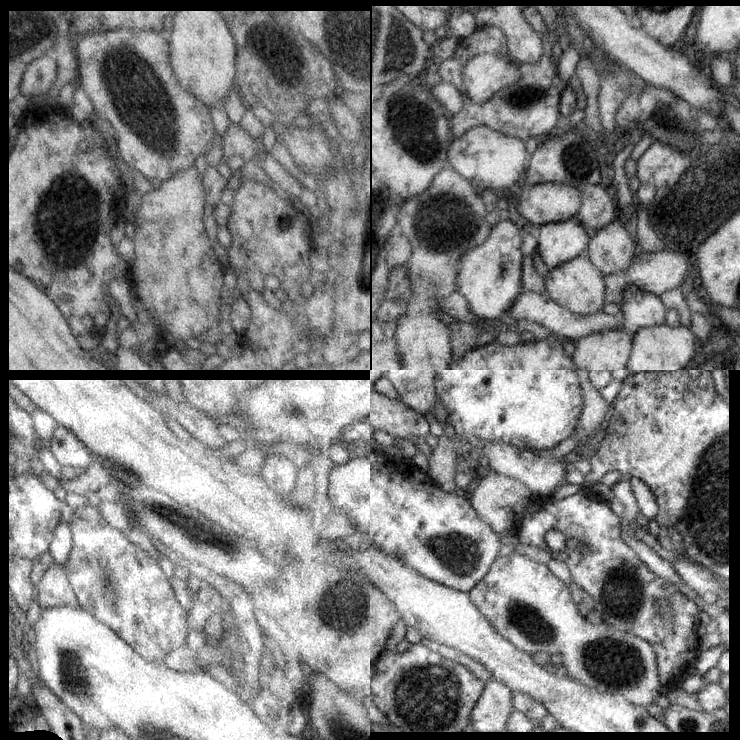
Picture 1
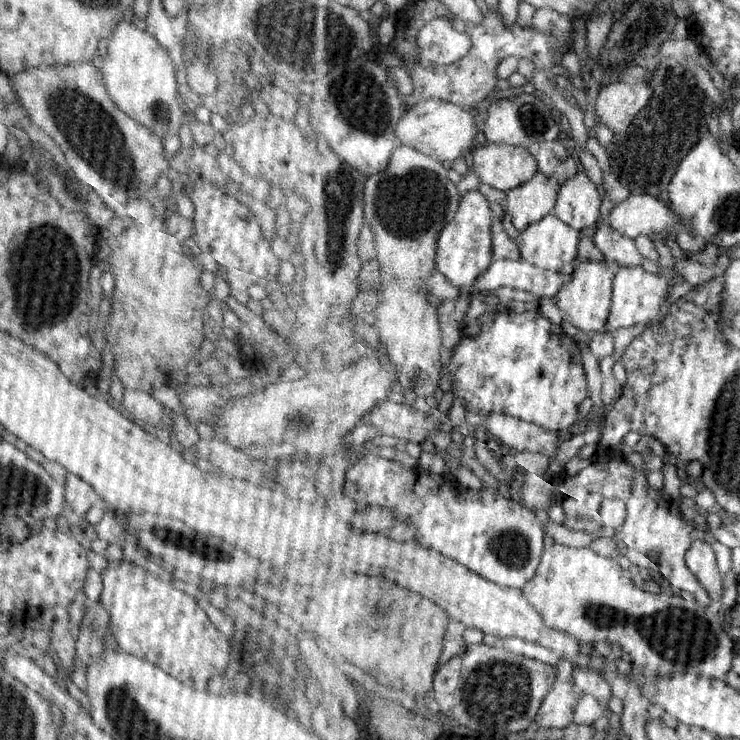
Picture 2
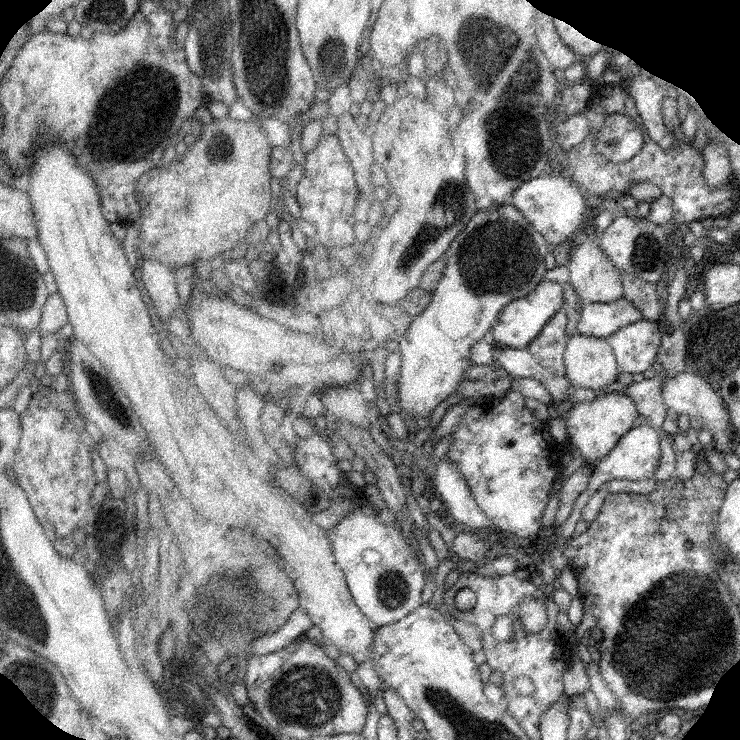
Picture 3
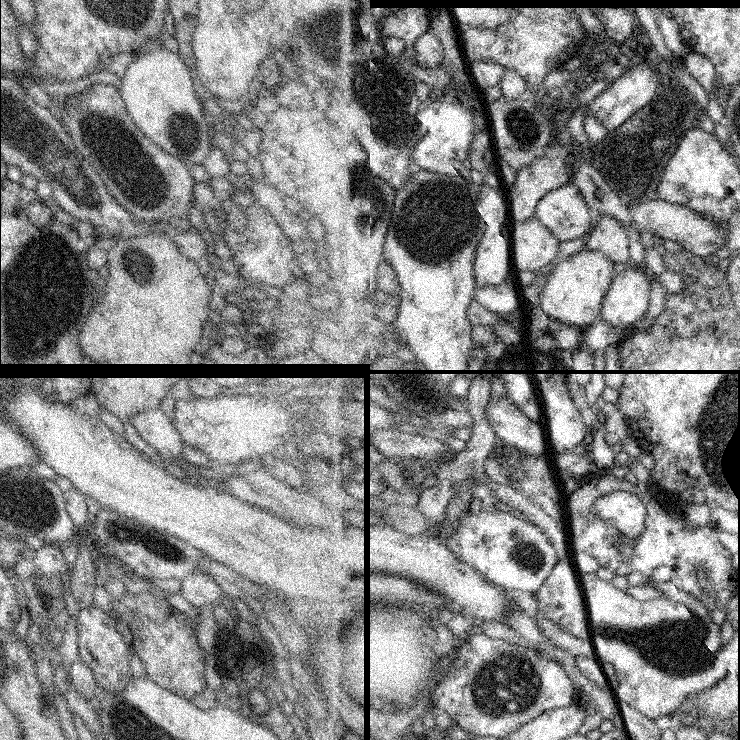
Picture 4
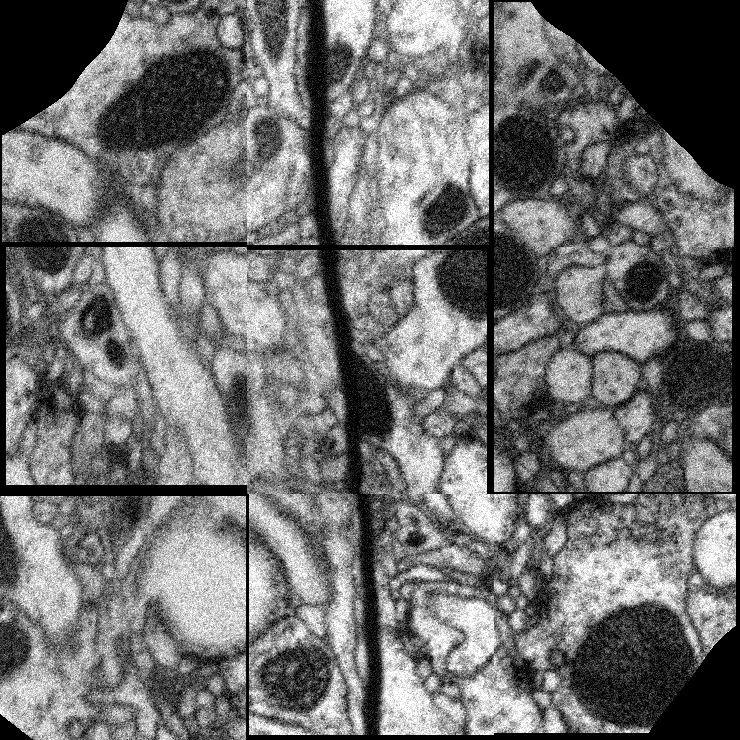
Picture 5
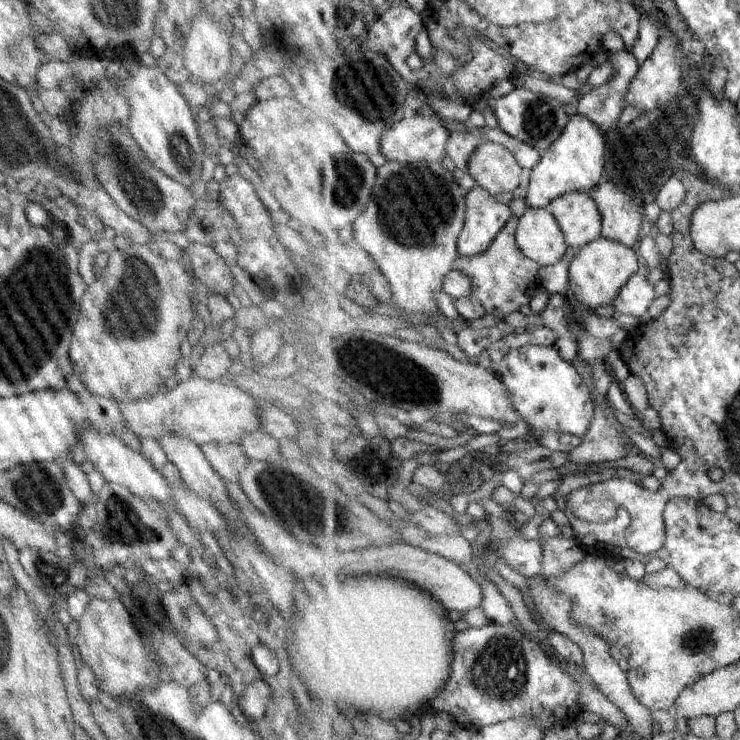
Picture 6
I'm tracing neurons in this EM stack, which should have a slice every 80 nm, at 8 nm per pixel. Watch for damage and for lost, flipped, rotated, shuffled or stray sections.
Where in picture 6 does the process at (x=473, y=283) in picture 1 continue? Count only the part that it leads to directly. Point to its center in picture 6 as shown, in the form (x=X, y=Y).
(x=486, y=216)

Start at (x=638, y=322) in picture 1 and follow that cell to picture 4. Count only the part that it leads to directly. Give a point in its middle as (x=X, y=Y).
(x=610, y=235)

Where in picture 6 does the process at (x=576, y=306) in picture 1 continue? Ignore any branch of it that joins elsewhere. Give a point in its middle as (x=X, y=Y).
(x=540, y=236)

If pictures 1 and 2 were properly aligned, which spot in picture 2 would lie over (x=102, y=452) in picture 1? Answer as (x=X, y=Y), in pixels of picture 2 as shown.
(x=117, y=491)

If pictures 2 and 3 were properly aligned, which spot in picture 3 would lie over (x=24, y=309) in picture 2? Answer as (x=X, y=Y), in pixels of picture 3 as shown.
(x=104, y=125)

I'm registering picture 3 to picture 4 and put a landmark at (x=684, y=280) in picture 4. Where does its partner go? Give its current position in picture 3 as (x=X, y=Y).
(x=692, y=466)

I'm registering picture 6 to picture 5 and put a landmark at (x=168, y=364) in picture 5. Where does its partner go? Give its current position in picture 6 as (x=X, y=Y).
(x=202, y=510)

